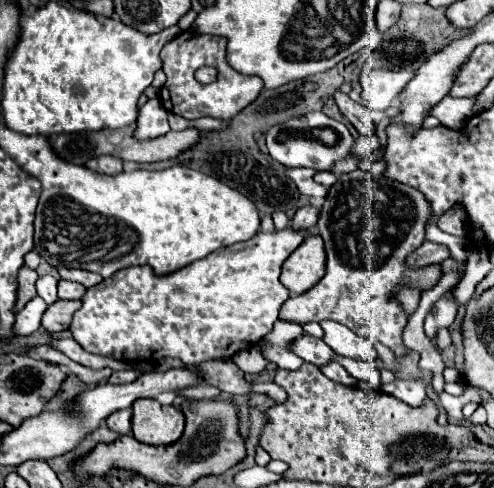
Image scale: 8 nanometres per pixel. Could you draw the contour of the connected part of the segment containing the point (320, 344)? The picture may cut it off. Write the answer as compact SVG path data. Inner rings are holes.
M302 334L296 340L290 342L290 350L300 356L304 362L310 362L314 366L324 366L328 364L328 360L334 358L334 352L324 344L324 340Z

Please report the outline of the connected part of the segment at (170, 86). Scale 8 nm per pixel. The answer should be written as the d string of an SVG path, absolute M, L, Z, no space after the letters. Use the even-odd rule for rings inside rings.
M180 34L180 36L176 36L172 42L168 42L160 52L162 70L166 72L168 80L160 88L158 98L168 112L180 114L182 118L190 118L190 120L200 118L200 116L228 120L258 98L260 90L264 88L262 80L258 76L240 74L228 66L224 36L214 36L214 34L198 34L198 36L196 34ZM202 66L212 66L218 70L216 82L204 86L194 78L194 72Z

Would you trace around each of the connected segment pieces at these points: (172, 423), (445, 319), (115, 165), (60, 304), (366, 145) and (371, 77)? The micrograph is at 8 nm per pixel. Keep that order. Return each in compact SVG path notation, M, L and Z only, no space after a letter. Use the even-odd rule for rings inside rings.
M140 398L132 406L132 432L144 444L172 444L184 432L184 414L180 408L162 406L152 398Z
M446 294L444 298L440 298L434 308L428 312L428 318L426 318L426 324L424 324L424 330L426 330L426 336L428 338L436 338L438 330L440 328L448 328L456 318L456 306L454 302L450 300L450 294Z
M100 156L100 158L92 158L86 162L86 166L94 172L102 172L102 174L120 174L122 172L122 162L114 156Z
M56 300L42 316L42 328L50 334L62 332L70 326L74 312L80 308L80 300Z
M372 134L372 136L360 136L356 140L356 148L354 148L354 156L364 156L364 154L372 154L374 150L378 150L380 146L380 140L378 140L378 134Z
M364 70L362 82L362 98L368 108L384 112L390 104L396 104L404 86L414 78L408 70Z

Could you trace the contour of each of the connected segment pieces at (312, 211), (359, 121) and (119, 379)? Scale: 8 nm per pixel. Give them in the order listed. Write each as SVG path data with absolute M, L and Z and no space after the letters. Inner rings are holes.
M304 206L296 212L296 216L290 222L292 230L312 230L316 226L316 206Z
M336 90L334 92L334 100L340 108L340 112L352 122L352 126L360 132L360 134L372 134L372 128L374 128L374 122L366 118L366 108L358 102L354 102L348 94Z
M120 370L120 372L114 372L110 376L110 384L128 384L136 378L138 378L138 374L134 370Z

